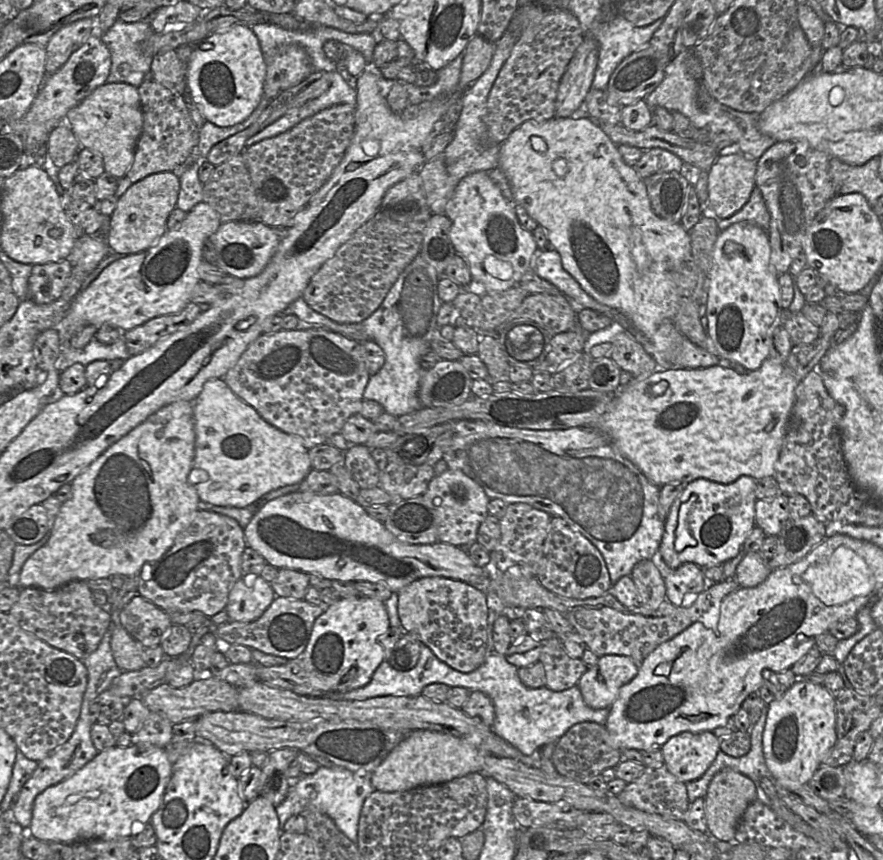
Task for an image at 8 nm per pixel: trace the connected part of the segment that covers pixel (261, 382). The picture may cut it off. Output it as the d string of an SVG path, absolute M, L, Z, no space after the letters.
M300 327L295 330L281 330L276 333L262 334L241 355L236 364L229 369L223 377L228 387L242 401L253 407L262 418L276 428L298 437L307 449L311 449L317 445L325 443L331 436L340 433L345 422L352 416L357 414L361 402L363 401L363 393L369 382L370 374L368 373L365 361L365 352L362 342L349 339L341 334L335 333L320 327Z

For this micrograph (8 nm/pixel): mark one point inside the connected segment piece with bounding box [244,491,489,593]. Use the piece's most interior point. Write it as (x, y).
(331, 535)

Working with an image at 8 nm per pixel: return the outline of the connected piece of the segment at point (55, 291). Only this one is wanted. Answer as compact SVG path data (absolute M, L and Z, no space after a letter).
M66 259L33 265L28 280L29 298L38 304L57 301L62 295L71 270L72 265Z

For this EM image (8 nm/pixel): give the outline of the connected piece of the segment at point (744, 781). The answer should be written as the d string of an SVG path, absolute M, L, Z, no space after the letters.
M731 768L719 771L710 781L705 799L707 832L718 840L730 841L735 837L738 823L746 808L757 800L754 782Z

